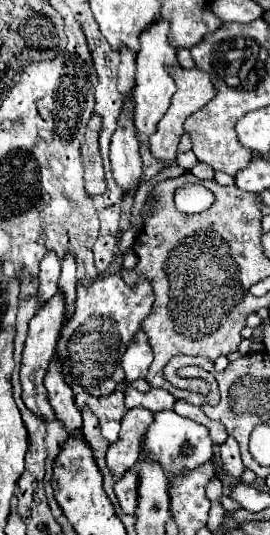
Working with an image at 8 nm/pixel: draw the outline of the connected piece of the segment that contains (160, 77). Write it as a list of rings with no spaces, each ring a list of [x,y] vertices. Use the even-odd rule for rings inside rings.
[[[158,18],[158,22],[154,22],[154,26],[150,26],[148,30],[142,32],[142,36],[140,36],[140,52],[136,54],[136,86],[134,86],[136,110],[134,110],[134,124],[136,124],[138,134],[146,134],[146,136],[150,136],[156,130],[158,120],[168,110],[170,98],[176,92],[176,82],[174,82],[172,74],[168,72],[168,68],[176,68],[178,66],[178,58],[176,58],[176,52],[170,46],[168,28],[170,28],[170,22],[166,22],[166,18]]]

